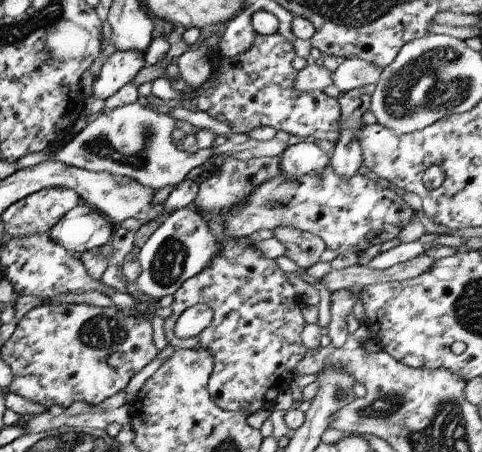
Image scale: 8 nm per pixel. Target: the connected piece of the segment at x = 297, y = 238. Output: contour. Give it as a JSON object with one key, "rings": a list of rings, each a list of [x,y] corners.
{"rings":[[[276,226],[272,235],[284,246],[283,255],[300,269],[316,263],[325,249],[324,242],[317,235],[292,226]]]}

